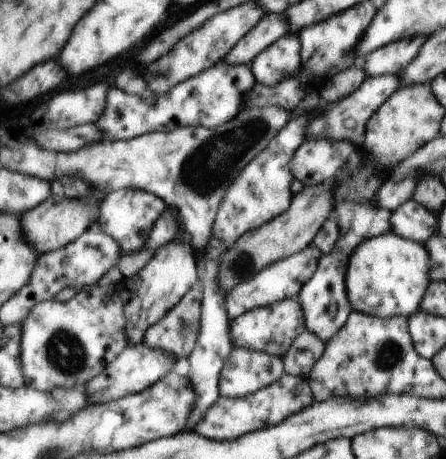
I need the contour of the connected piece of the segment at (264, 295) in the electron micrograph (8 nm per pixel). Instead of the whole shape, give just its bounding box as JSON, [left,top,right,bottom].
[225,247,320,321]

